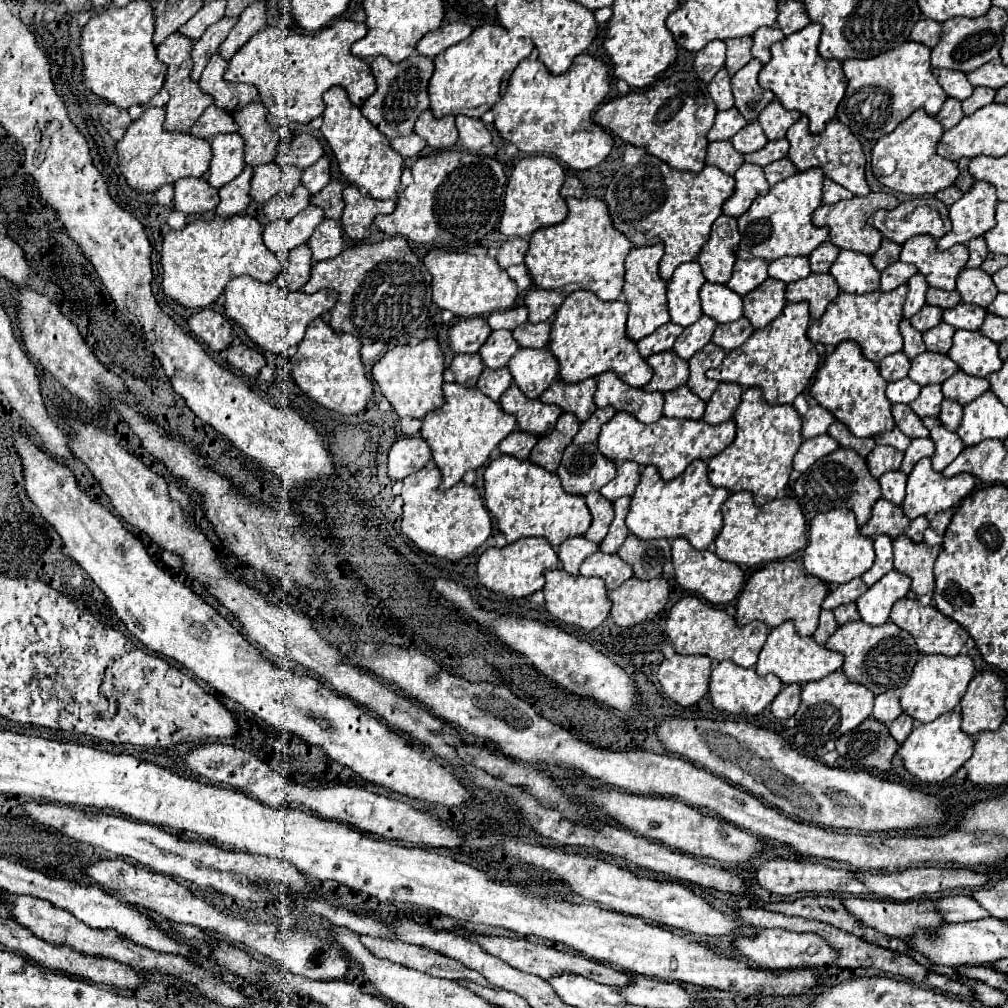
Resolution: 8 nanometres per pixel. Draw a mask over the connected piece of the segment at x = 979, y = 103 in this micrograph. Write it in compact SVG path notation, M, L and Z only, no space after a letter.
M976 87L976 89L974 89L974 93L972 93L968 99L964 99L964 101L962 101L962 111L964 111L966 115L972 115L972 113L974 113L974 111L978 111L980 107L984 107L984 105L992 103L992 101L994 101L994 95L996 95L996 91L994 91L994 89Z

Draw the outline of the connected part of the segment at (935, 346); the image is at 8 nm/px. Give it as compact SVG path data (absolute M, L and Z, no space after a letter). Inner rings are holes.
M940 323L934 329L924 333L924 343L926 349L932 353L948 353L948 349L952 347L952 335L954 335L954 327Z

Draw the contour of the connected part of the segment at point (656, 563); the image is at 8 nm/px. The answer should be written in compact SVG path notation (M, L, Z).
M628 535L624 545L618 549L618 557L632 565L638 579L656 579L664 573L664 565L670 563L670 541L638 541L638 537Z

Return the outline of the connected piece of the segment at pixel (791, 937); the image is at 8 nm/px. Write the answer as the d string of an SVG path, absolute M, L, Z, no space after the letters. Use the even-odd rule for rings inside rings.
M762 929L756 937L738 937L736 949L752 959L758 967L770 971L786 971L786 969L800 969L800 967L826 967L832 965L838 957L838 951L824 941L816 933L794 933L784 929Z

